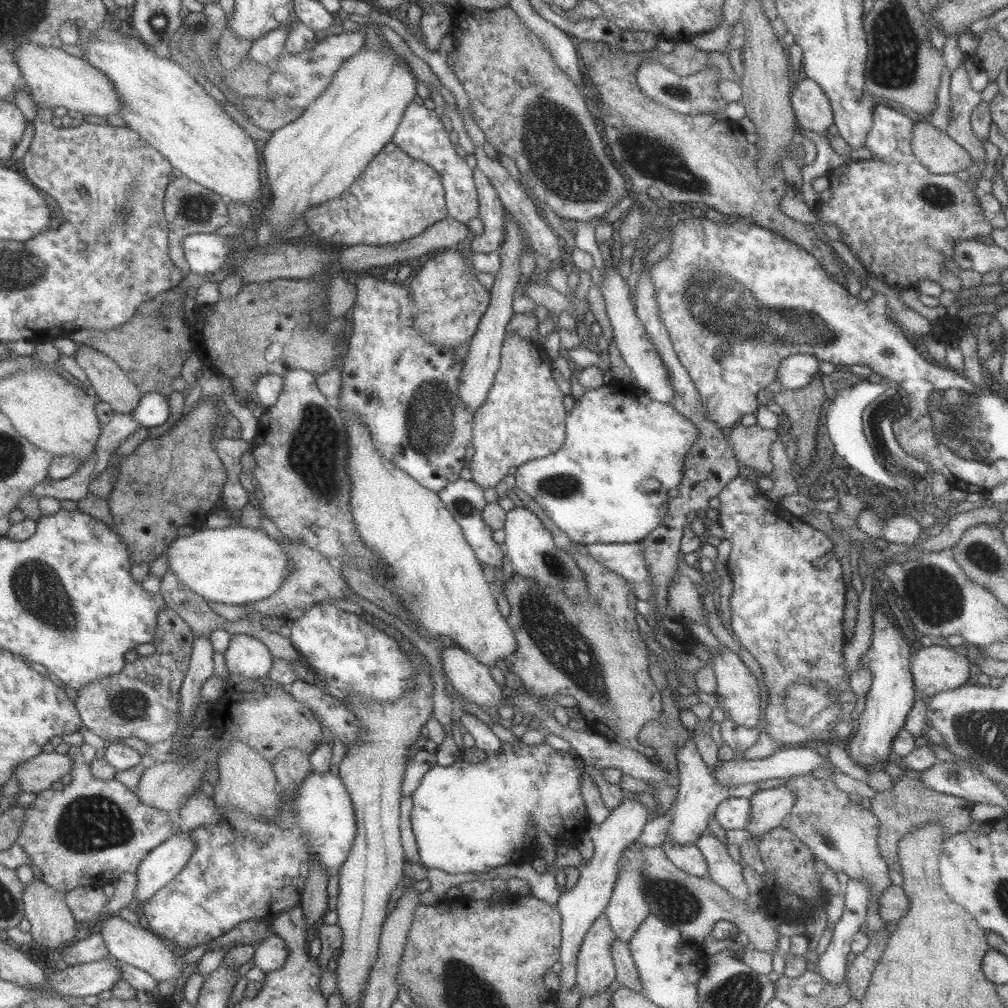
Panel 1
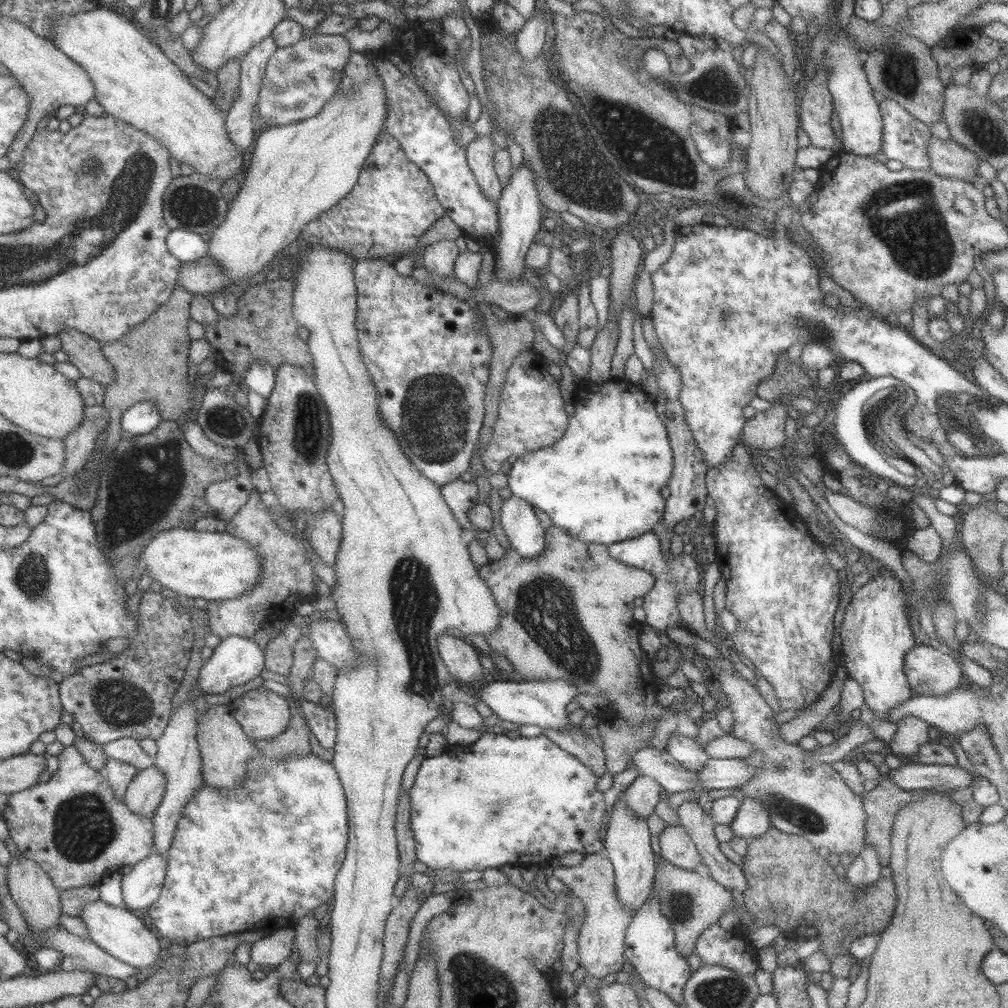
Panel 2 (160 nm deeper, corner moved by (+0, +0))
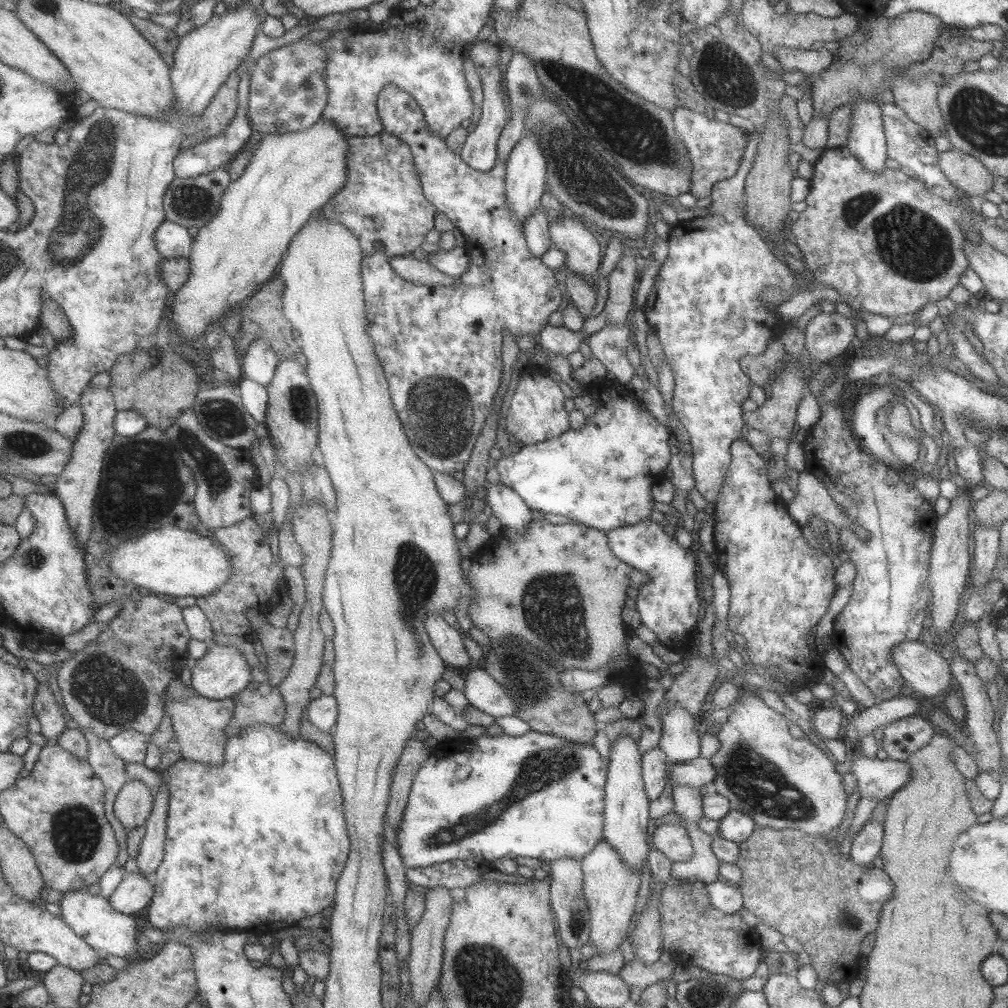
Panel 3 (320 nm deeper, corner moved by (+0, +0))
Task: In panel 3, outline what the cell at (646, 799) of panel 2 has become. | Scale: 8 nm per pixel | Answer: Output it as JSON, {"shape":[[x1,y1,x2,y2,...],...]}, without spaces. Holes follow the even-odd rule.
{"shape":[[657,746,645,751,640,759,645,794,650,801,655,800,665,788,665,753]]}

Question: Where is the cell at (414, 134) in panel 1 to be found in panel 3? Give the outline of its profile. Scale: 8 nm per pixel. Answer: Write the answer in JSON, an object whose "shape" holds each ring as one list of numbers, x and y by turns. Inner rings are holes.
{"shape":[[388,84,384,86,377,95,374,113,378,115,381,124,381,130,388,132,390,135,400,138,410,149,414,166,418,170,419,180,421,183,423,196,429,204,435,207,437,212,443,213,454,227,457,227,464,237,464,249,469,255,469,264,467,268,459,274,452,282,452,285,414,285,412,282,399,278,388,263,382,251,375,251,373,254,365,255,361,259,361,278,362,291,365,303,366,331,373,343,373,352,375,358,383,370,383,376,387,380,389,398,391,406,395,410,395,414,401,422,401,426,405,432,407,440,413,449,413,452,429,467,432,471,452,474,455,471,463,470,465,462,469,460,473,445,483,427,483,422,489,410,492,408,496,391,502,381,502,361,500,358,501,338,503,338,503,330,508,330,513,334,514,338,520,338,524,334,539,333,540,330,548,324,549,315,559,310,566,300,564,294,557,289,557,281,553,277,553,272,547,266,541,263,540,258,536,257,526,245,522,224,514,212,508,207,505,196,505,173,506,164,496,162,489,170,478,171,464,167,460,154,449,152,445,146,443,138,439,138,434,132,427,130,421,109,418,107,416,100,405,91]]}

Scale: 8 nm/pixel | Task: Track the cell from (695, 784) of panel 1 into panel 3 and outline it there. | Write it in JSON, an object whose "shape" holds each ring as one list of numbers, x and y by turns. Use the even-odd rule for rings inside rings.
{"shape":[[669,703,660,716,662,735,658,747,665,753,669,762,689,762,700,755,700,733,695,729,697,718,679,703]]}

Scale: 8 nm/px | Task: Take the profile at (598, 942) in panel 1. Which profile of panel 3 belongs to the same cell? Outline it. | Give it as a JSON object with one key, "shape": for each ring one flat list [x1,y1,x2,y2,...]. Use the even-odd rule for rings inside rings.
{"shape":[[604,839,588,852,579,866,583,872,583,898,590,916,589,942,595,946,595,953,615,951,625,938,629,918,634,913,641,873,631,872]]}

